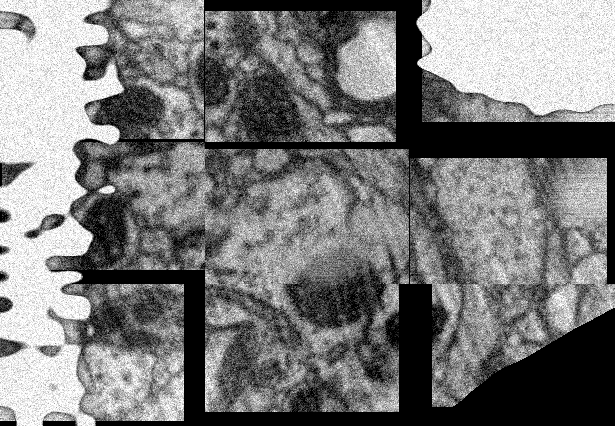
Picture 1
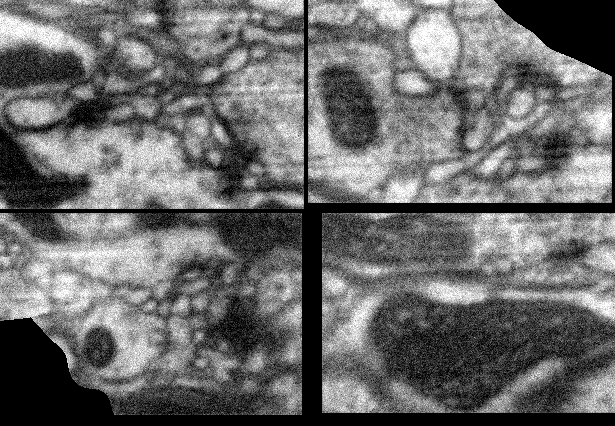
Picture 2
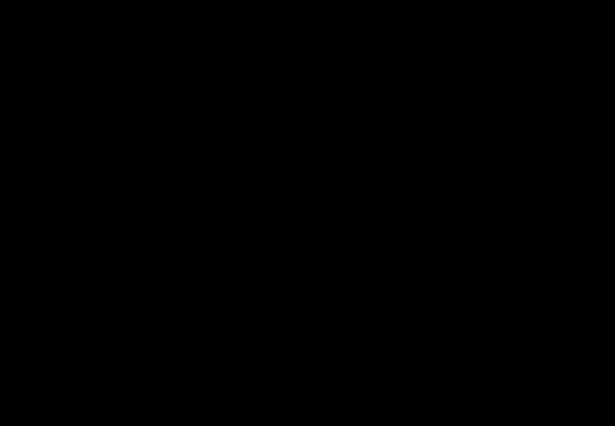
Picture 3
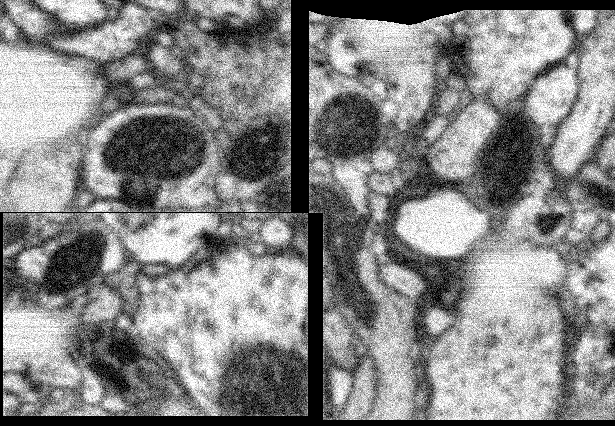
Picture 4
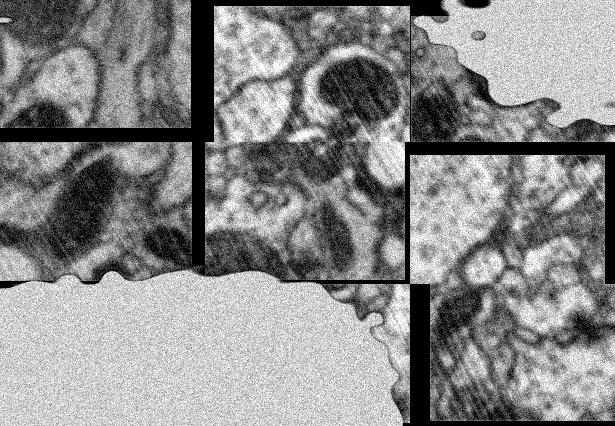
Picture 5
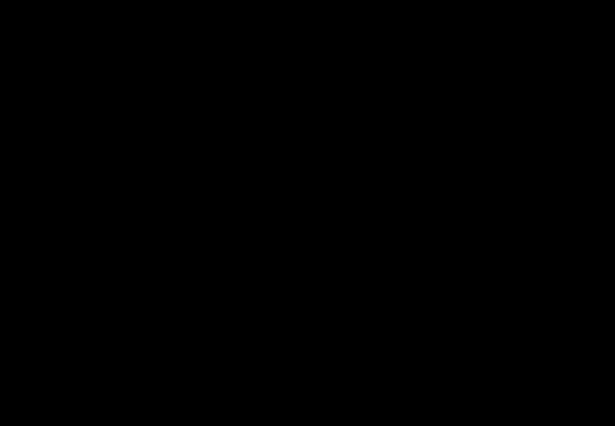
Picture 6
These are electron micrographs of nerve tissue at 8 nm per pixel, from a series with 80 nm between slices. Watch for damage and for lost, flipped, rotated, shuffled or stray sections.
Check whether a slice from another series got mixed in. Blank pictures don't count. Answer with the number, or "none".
2

